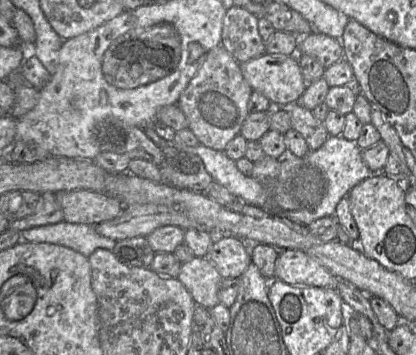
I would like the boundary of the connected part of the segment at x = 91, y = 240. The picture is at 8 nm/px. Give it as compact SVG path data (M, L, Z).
M61 221L33 227L21 232L22 240L27 242L45 242L71 248L86 257L97 249L112 251L117 241L100 235L95 225Z

